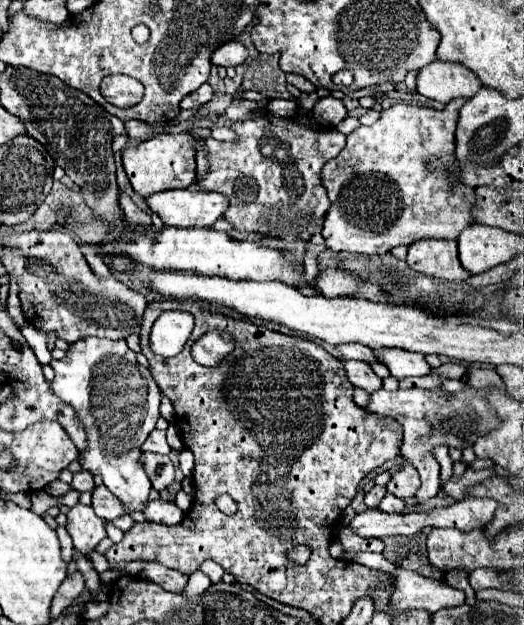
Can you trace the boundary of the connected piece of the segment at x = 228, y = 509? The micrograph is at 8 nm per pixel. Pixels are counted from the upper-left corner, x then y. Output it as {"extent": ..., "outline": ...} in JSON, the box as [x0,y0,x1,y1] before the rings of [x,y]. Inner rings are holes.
{"extent":[215,494,237,516],"outline":[[[228,494],[221,495],[215,502],[219,510],[227,516],[231,516],[237,511],[237,504]]]}

